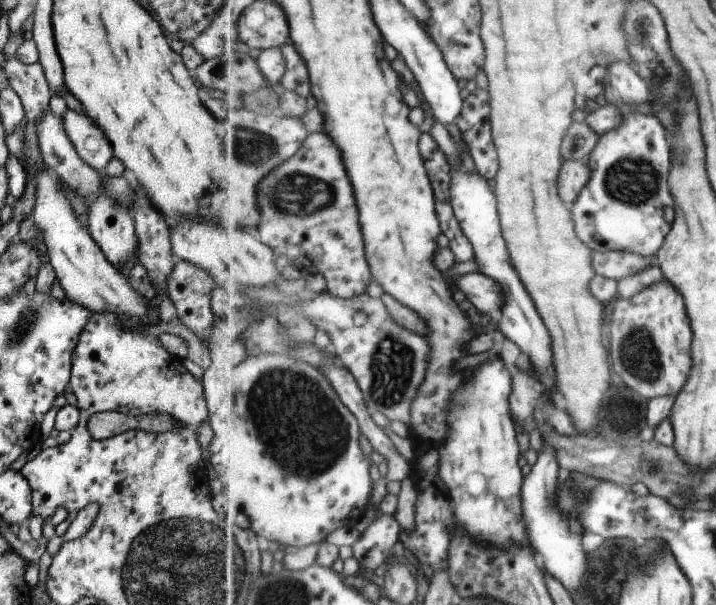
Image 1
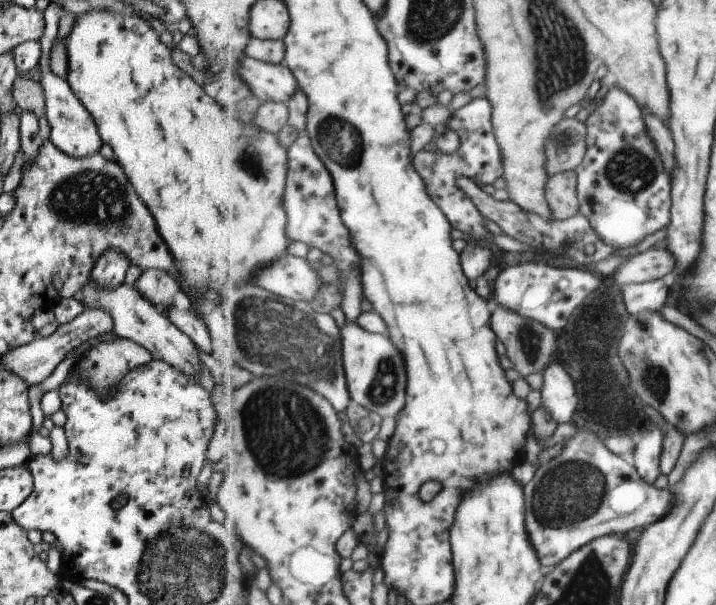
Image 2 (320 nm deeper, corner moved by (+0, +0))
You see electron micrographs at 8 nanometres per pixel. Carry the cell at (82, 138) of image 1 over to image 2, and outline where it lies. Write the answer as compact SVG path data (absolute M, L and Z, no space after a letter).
M51 1L48 2L42 13L44 14L44 27L42 35L38 40L41 49L41 56L38 60L41 78L38 83L41 85L44 96L44 117L50 130L48 139L57 150L60 150L67 156L73 158L91 156L94 152L98 152L103 143L97 132L95 123L92 121L87 110L85 110L85 107L77 100L73 92L71 92L66 79L55 76L49 66L48 54L55 39L55 34L57 34L57 22L63 14L63 10L60 4Z

